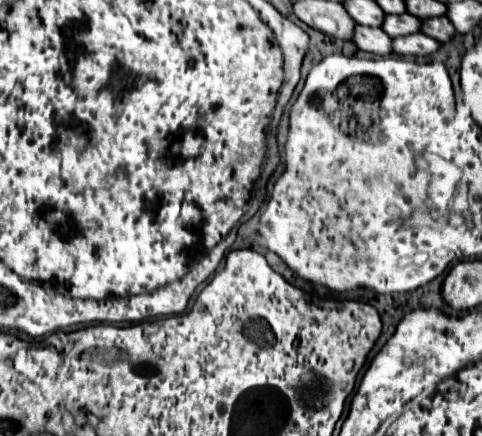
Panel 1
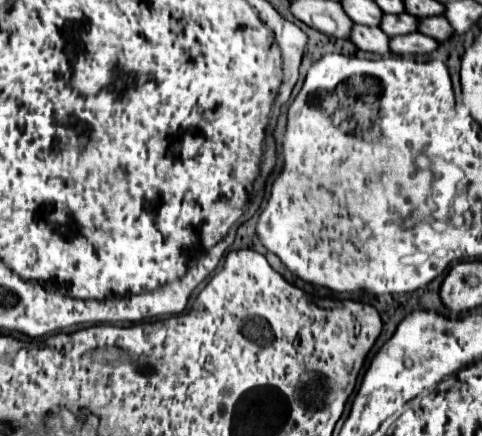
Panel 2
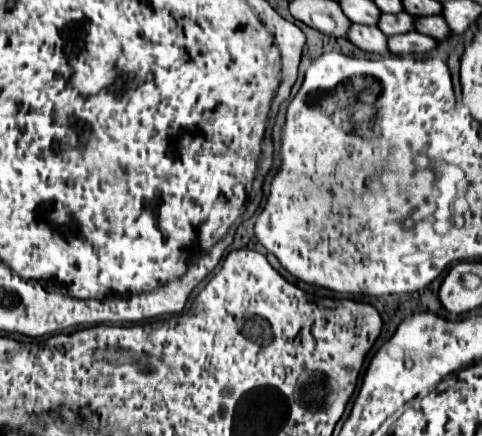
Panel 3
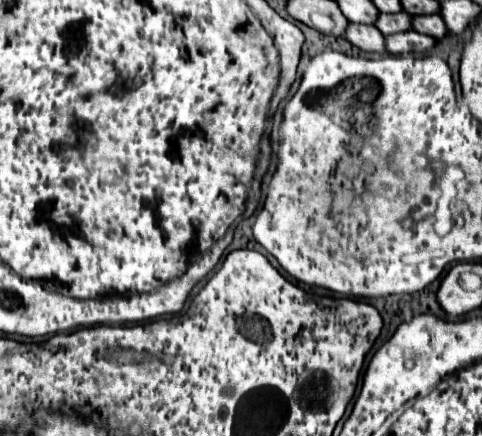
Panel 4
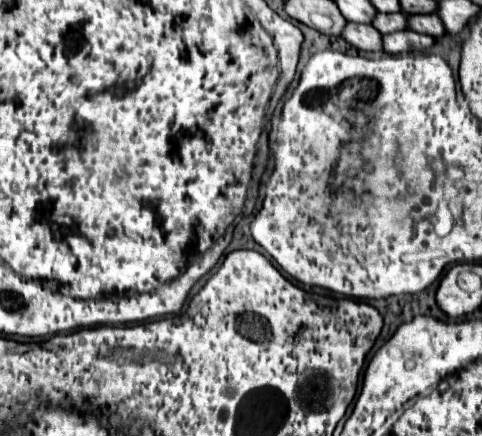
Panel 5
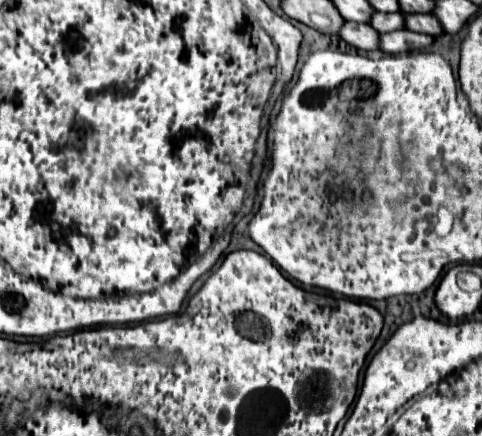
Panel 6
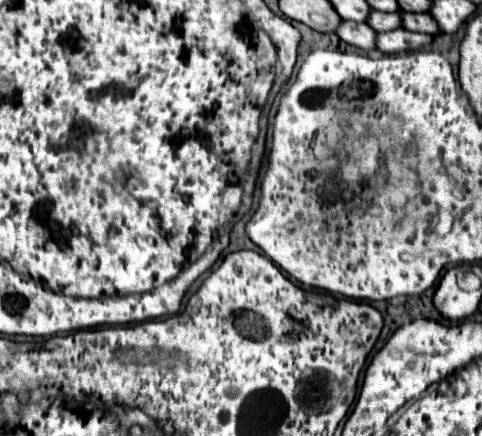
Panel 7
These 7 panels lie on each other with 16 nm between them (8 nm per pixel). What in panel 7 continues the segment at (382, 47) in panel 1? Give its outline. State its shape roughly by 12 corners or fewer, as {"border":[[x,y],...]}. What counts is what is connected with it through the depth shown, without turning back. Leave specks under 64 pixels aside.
{"border":[[342,22],[338,36],[362,50],[376,50],[368,24]]}

